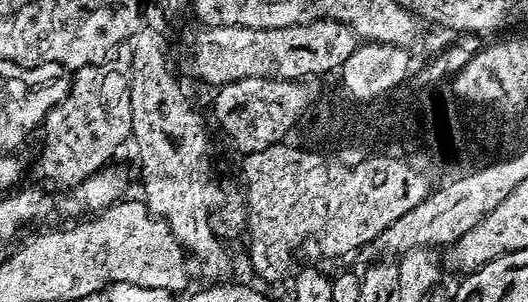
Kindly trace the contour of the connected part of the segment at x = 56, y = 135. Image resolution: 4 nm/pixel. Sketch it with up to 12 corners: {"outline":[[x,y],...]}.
{"outline":[[132,51],[73,73],[38,172],[69,190],[131,139]]}

